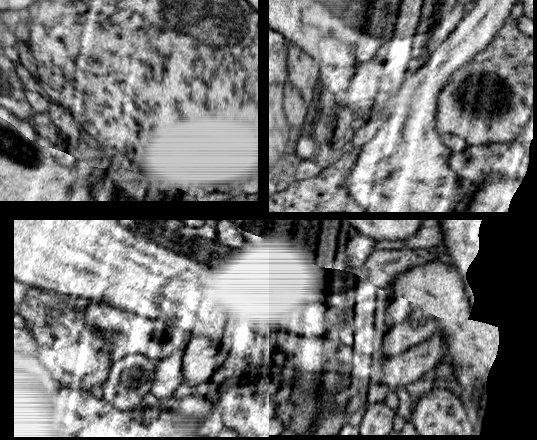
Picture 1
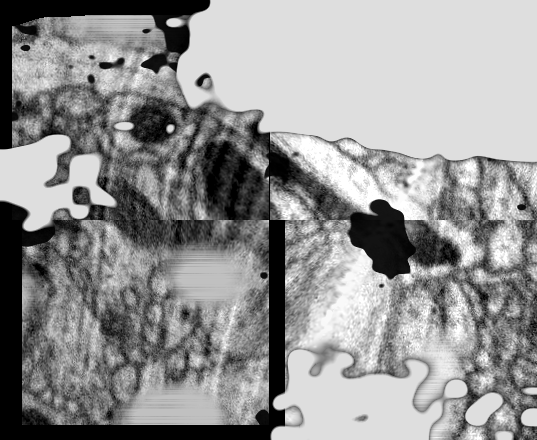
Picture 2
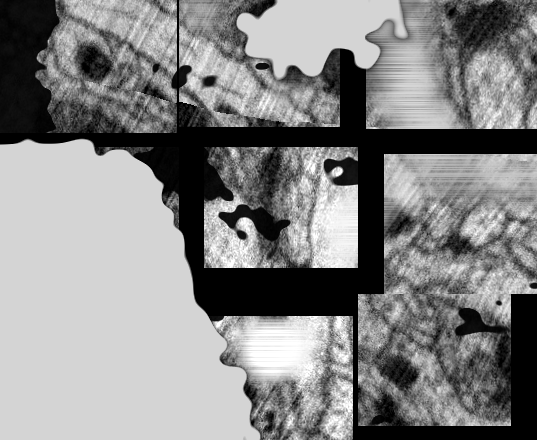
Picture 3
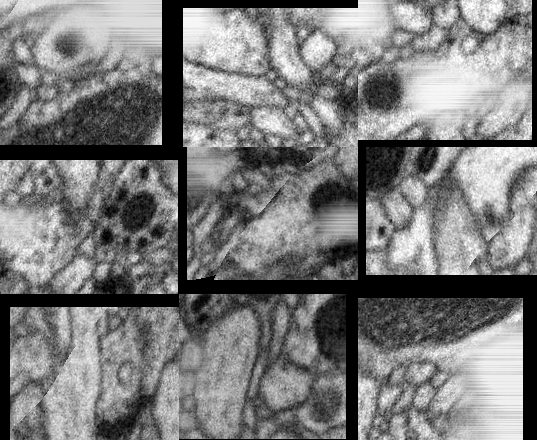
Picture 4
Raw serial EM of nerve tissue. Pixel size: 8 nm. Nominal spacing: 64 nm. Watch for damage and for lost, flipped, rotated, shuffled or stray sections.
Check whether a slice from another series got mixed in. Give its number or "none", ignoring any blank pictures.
1

